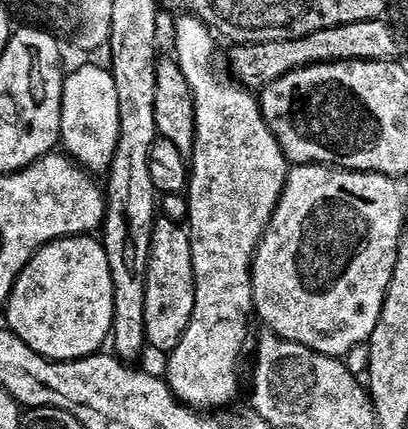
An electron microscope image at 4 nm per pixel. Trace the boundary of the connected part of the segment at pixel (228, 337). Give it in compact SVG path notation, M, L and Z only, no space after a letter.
M195 16L176 22L174 57L182 68L182 76L192 89L196 101L196 146L190 155L190 177L186 191L188 222L186 229L192 240L192 259L196 276L194 316L178 344L168 355L168 387L186 406L204 412L228 408L240 394L240 353L248 342L248 313L254 310L252 294L252 261L260 241L272 225L276 205L286 184L290 163L274 132L266 124L260 110L260 99L247 86L236 81L227 69L219 66L216 55L218 38L203 20Z

